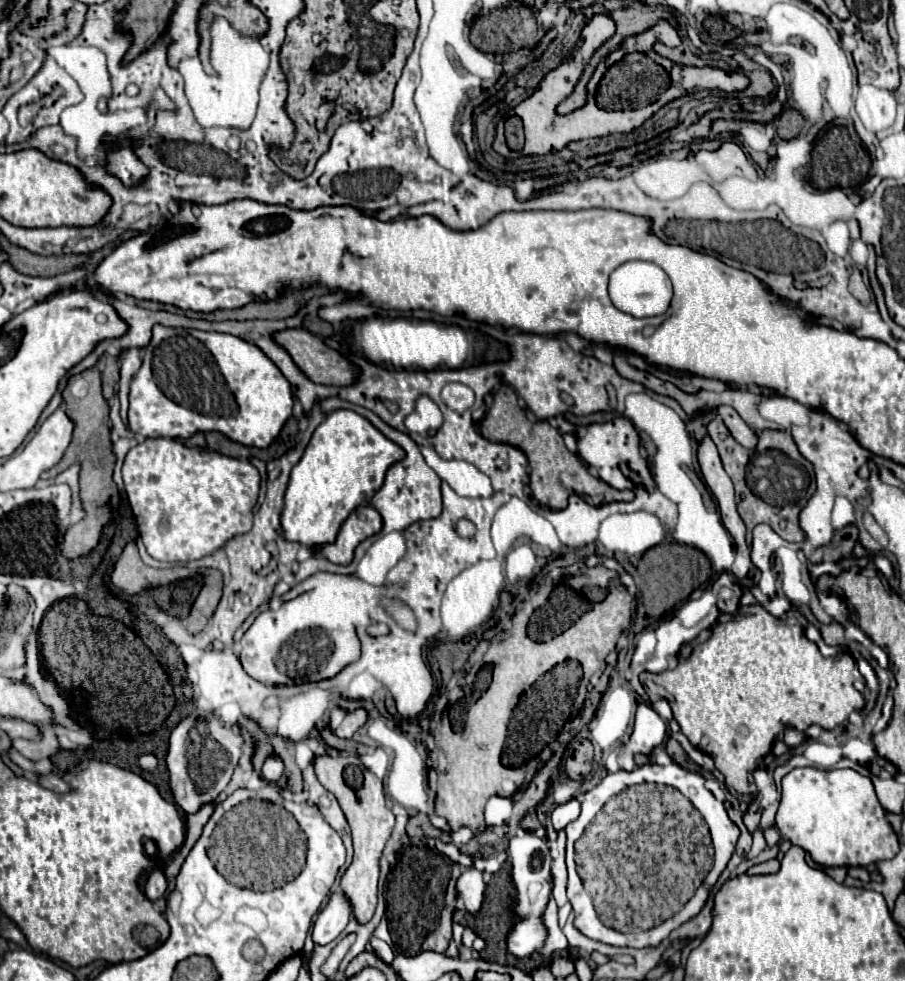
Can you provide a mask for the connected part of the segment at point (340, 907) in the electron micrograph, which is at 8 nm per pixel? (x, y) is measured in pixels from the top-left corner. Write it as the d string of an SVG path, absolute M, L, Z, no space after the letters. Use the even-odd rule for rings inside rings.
M342 891L330 893L326 907L320 911L320 915L314 923L314 929L312 929L314 943L324 945L324 943L334 941L348 925L350 915L352 915L350 899Z

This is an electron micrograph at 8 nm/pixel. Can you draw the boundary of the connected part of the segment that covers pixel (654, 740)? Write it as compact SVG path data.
M640 703L634 717L634 731L630 737L630 763L632 763L630 769L636 767L632 761L634 753L650 755L652 747L664 743L664 739L666 739L666 723L648 703Z

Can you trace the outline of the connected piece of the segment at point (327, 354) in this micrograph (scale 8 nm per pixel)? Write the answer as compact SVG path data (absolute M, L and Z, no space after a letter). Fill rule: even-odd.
M284 329L284 331L276 331L274 333L274 343L278 343L280 347L284 347L288 351L288 355L292 357L292 361L298 365L298 369L314 383L322 383L322 385L350 385L356 377L356 369L350 365L350 361L346 357L342 357L338 351L326 347L322 343L320 337L312 335L306 329Z

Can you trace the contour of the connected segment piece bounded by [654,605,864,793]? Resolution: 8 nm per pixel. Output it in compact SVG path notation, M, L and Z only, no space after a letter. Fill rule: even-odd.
M760 605L742 607L728 623L720 623L706 643L696 645L686 661L654 675L654 681L672 697L670 707L680 731L696 749L714 759L726 785L738 793L756 793L752 771L762 763L762 757L772 749L772 743L782 739L784 727L792 725L806 731L812 723L818 723L822 729L834 729L846 723L852 711L864 707L864 697L854 687L854 681L862 679L854 657L848 653L822 657L816 643L804 635L800 619L802 615L796 611L790 611L780 619Z

